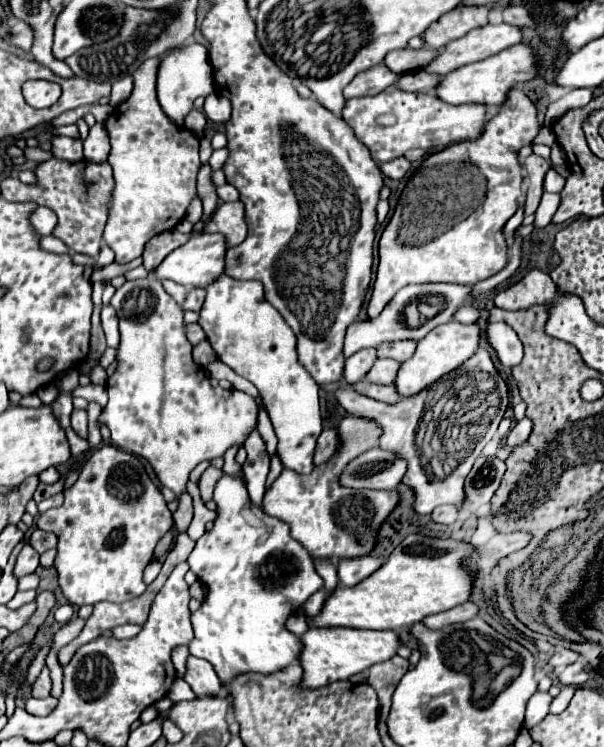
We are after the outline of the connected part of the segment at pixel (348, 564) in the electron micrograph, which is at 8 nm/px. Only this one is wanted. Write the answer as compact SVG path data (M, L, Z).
M362 555L362 559L342 559L342 563L338 563L338 579L342 585L356 585L360 583L364 577L368 577L370 573L374 573L380 565L382 565L382 557L376 555Z

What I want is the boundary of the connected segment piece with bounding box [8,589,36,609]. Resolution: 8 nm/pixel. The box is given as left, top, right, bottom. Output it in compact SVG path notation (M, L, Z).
M30 589L30 591L18 591L18 593L14 595L14 599L8 603L8 607L10 607L10 609L16 609L16 607L20 607L20 605L24 605L24 603L34 601L34 597L36 597L36 591L34 591L34 589Z

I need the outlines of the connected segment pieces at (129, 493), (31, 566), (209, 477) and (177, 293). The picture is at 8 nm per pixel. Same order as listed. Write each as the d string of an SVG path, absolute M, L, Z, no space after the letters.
M100 445L80 469L78 481L64 491L64 503L56 509L48 509L38 519L38 529L52 531L58 537L58 555L54 567L60 575L62 595L72 605L96 605L100 601L124 603L144 593L146 585L142 581L142 571L152 561L154 547L170 527L174 527L172 513L166 507L166 501L160 489L148 479L148 473L140 457L130 455L114 445Z
M24 545L24 549L20 551L20 555L16 559L16 565L14 565L14 577L34 573L38 567L38 559L40 559L40 555L30 545Z
M208 467L208 469L202 473L202 477L200 477L200 481L198 481L198 491L200 491L202 501L210 501L210 499L212 499L214 485L216 485L216 481L218 481L220 477L222 477L222 471L220 471L220 469L214 469L214 467Z
M162 281L162 285L164 285L164 289L176 299L176 303L178 305L182 305L184 303L184 297L186 297L186 289L182 287L182 285L178 285L178 283L172 283L172 281Z

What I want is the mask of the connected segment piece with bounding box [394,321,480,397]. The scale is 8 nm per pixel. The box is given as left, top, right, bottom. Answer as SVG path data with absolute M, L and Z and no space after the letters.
M450 321L450 323L438 325L424 339L418 341L418 347L416 347L414 355L400 365L398 375L396 375L396 383L394 383L396 393L400 397L412 397L418 391L430 387L436 379L440 379L442 375L454 371L468 357L472 357L474 351L476 351L476 347L478 347L478 339L480 339L480 327L476 323L462 325L458 321Z

